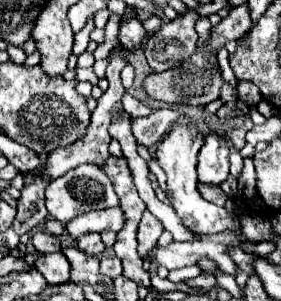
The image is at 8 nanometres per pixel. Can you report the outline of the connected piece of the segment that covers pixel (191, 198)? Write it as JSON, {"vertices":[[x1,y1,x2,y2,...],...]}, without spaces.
{"vertices":[[181,124,173,128,157,146,157,162,167,174,167,198,171,206,175,208,177,216,181,218,183,226,197,234,197,236,209,236,209,234,219,234,223,230,235,230,240,225,239,218,229,214,225,208,219,208,207,200,201,198,197,190,197,154,199,148,203,146,203,136,193,124]]}

